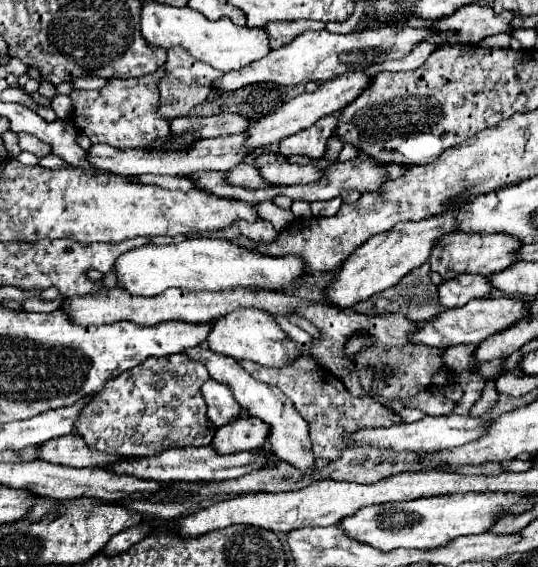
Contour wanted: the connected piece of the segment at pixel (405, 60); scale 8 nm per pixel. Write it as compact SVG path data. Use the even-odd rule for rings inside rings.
M421 42L417 48L411 50L411 54L403 56L401 60L389 60L389 62L383 62L383 64L375 64L371 68L365 70L367 76L374 77L383 72L383 70L391 70L391 72L401 72L401 70L413 70L413 68L419 68L431 52L437 50L437 44L431 44L431 42Z

